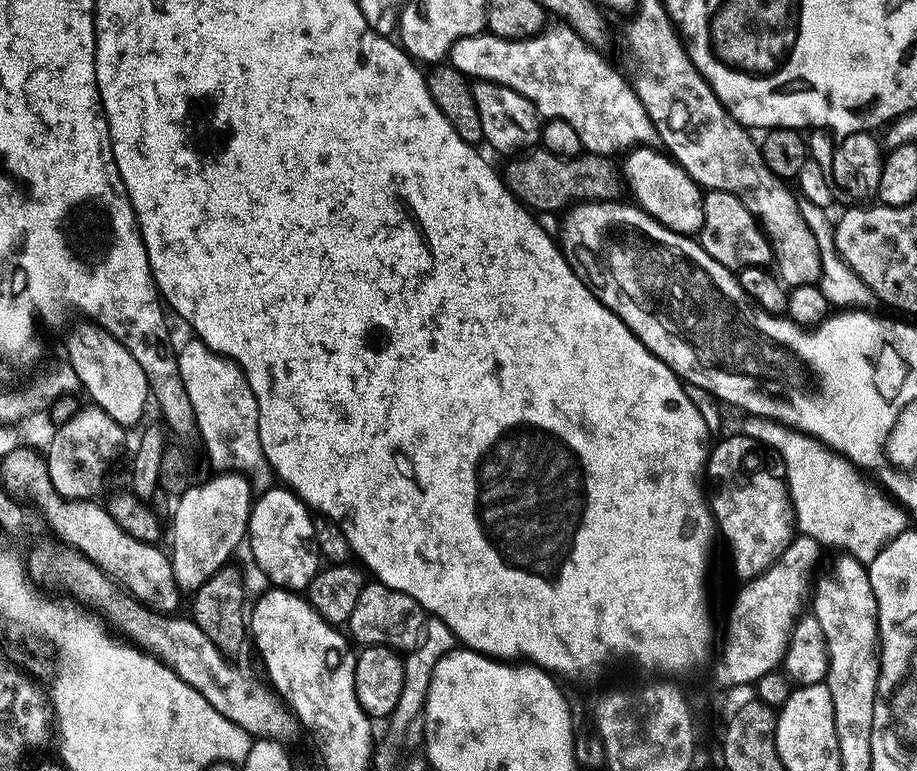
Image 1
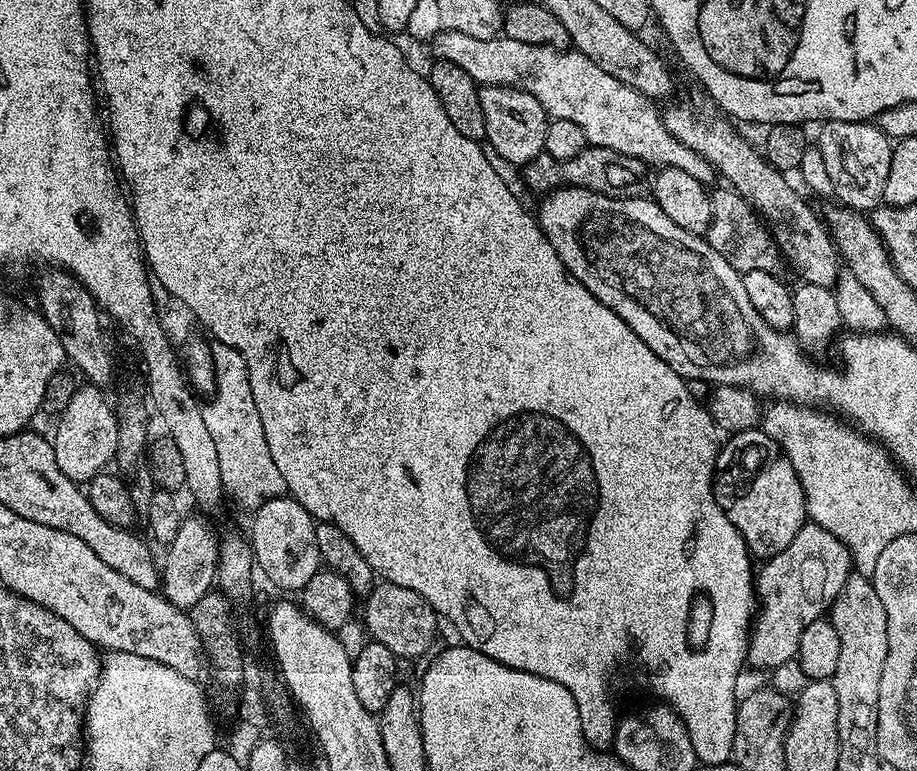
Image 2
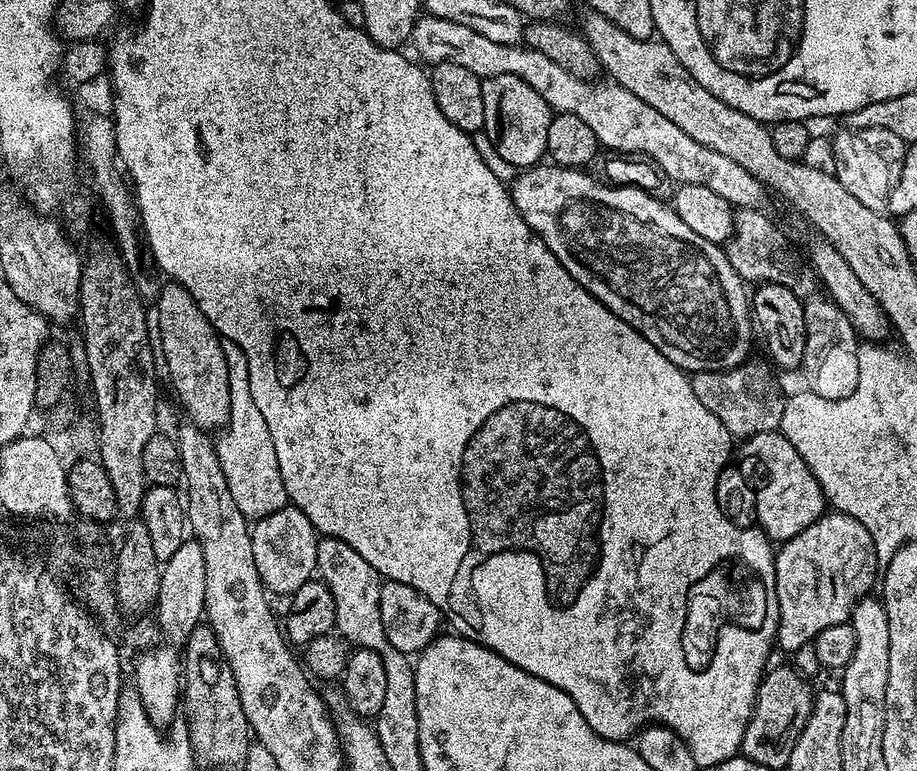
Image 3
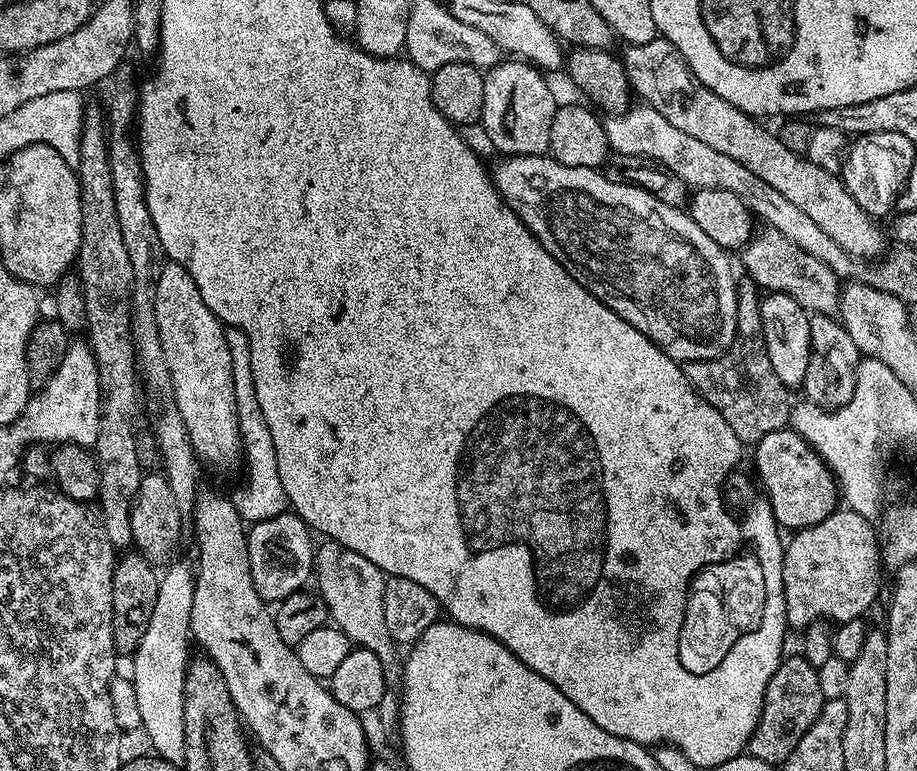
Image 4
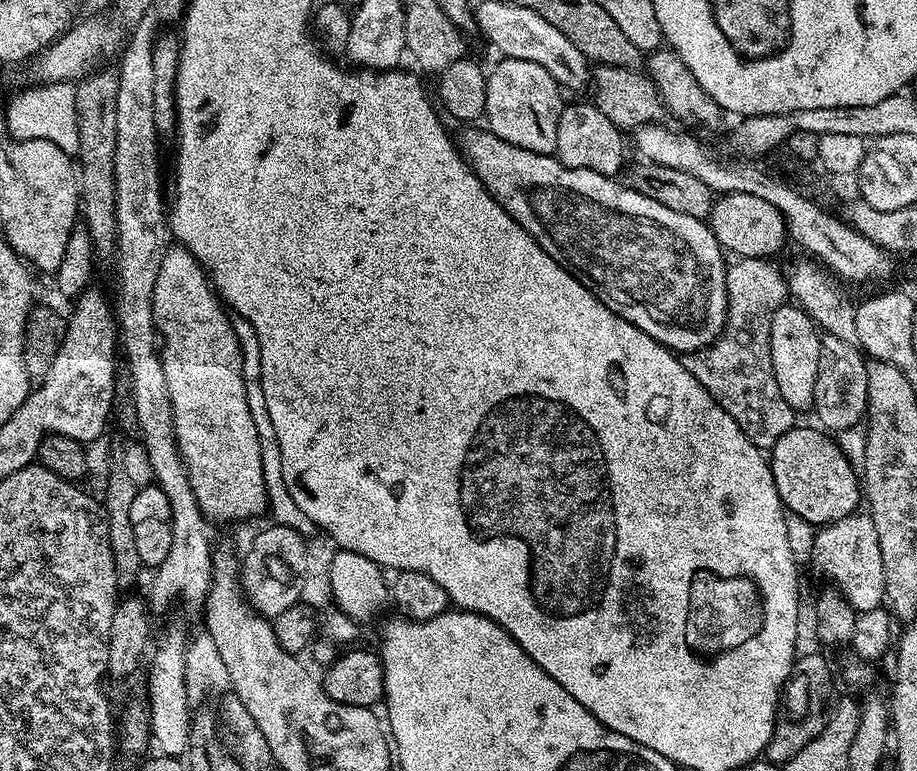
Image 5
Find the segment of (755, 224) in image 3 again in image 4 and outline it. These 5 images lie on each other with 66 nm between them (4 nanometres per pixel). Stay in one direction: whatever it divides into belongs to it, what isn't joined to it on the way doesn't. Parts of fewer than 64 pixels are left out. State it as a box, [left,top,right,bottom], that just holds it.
[742,227,841,317]

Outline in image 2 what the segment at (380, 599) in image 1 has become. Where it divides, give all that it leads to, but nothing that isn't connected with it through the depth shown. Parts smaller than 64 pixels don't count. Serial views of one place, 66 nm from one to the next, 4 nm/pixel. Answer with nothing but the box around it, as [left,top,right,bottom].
[364,582,436,658]

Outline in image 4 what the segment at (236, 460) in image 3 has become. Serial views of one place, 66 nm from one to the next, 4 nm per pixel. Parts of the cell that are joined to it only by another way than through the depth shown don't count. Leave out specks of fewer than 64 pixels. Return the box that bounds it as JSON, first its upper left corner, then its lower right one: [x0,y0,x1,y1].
[224,327,290,525]

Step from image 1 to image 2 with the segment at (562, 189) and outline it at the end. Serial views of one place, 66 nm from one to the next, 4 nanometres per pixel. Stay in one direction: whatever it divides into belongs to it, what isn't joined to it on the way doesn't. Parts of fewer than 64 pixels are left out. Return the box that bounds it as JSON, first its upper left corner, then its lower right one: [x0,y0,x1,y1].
[523,147,649,198]

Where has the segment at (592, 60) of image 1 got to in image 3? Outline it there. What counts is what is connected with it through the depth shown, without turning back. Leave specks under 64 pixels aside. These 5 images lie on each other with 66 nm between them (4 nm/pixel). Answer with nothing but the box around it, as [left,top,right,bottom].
[410,14,770,211]

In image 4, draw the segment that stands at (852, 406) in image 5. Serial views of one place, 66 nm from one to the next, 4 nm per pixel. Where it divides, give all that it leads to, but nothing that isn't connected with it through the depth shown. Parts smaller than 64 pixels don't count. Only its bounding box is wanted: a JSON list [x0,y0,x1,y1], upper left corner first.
[802,313,862,411]

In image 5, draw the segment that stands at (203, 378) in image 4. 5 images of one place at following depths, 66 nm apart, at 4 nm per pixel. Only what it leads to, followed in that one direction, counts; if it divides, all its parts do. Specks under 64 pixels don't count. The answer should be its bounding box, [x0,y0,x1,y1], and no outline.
[152,246,268,524]

